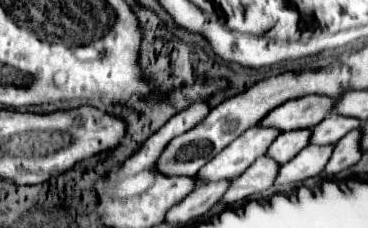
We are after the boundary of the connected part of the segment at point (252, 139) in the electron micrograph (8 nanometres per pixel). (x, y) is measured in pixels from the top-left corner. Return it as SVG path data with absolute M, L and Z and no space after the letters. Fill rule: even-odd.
M254 126L246 130L238 140L234 140L218 156L214 156L198 172L198 176L202 178L202 182L240 176L256 158L268 152L270 144L276 140L278 134L280 134L278 128L268 128L268 126L260 126L260 128Z

